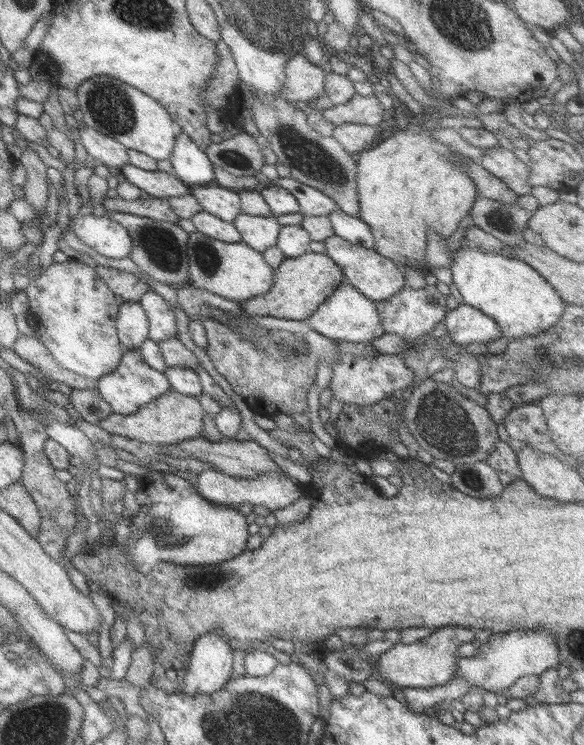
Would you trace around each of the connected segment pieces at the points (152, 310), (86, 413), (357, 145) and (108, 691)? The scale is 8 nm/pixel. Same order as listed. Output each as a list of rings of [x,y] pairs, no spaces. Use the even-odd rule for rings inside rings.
[[[150,290],[140,297],[139,303],[149,322],[150,340],[158,343],[176,336],[176,317],[164,297]]]
[[[72,389],[69,395],[69,401],[72,406],[86,422],[98,425],[101,420],[113,413],[111,407],[100,397],[100,393],[95,389]]]
[[[345,123],[334,127],[333,138],[338,140],[346,152],[355,156],[371,149],[376,144],[381,130],[364,124]]]
[[[100,678],[96,689],[104,692],[107,696],[116,696],[119,698],[125,706],[125,710],[129,716],[138,716],[147,721],[148,714],[144,712],[140,704],[140,691],[143,688],[134,687],[126,681],[126,678],[122,680],[113,680],[112,678]]]

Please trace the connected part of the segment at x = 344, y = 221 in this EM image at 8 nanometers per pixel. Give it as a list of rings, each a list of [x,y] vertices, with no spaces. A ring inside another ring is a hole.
[[[338,210],[331,212],[327,217],[331,220],[334,235],[352,244],[374,249],[374,239],[371,228],[362,219]]]

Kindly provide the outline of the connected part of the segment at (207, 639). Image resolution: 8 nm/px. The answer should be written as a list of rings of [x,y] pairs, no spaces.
[[[218,631],[198,638],[190,652],[181,692],[194,696],[220,691],[234,677],[233,652]]]

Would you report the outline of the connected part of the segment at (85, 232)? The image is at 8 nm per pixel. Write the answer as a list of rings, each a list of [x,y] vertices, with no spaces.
[[[74,214],[71,219],[74,236],[87,247],[109,259],[122,259],[130,256],[133,240],[121,224],[106,214]]]

